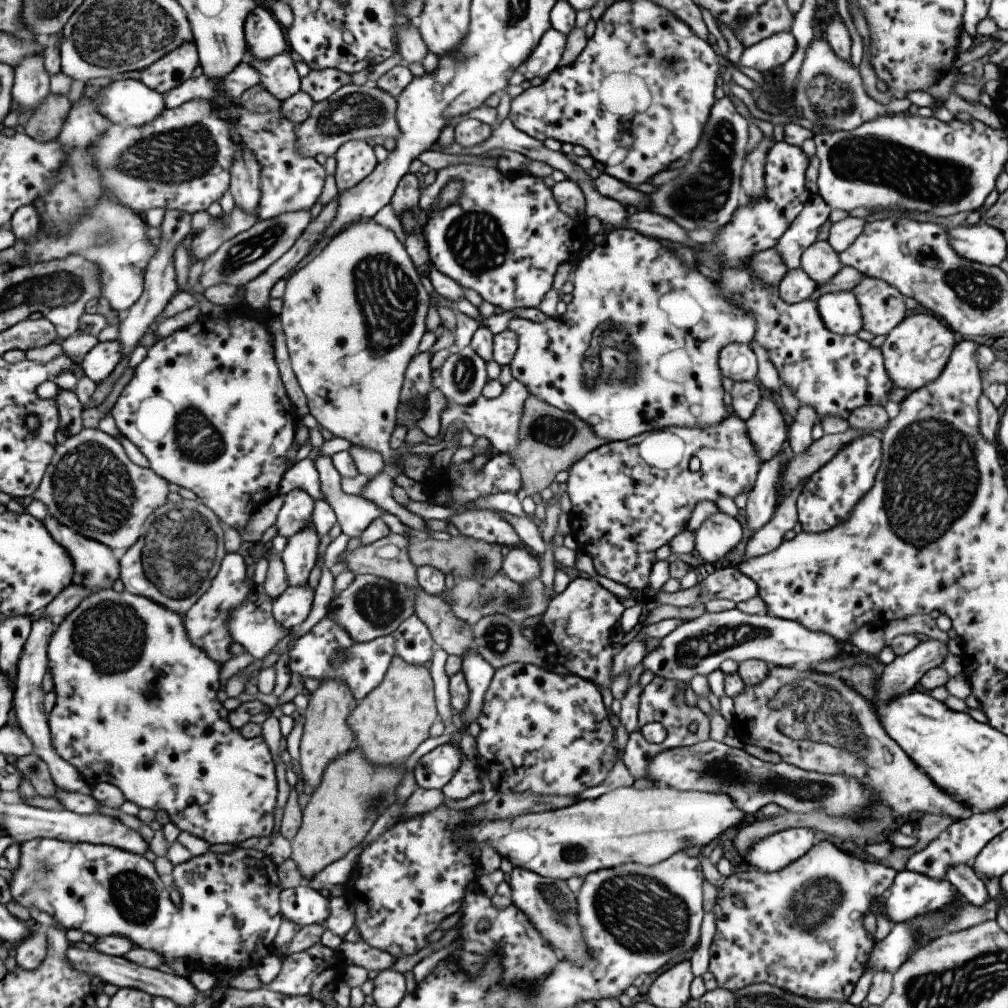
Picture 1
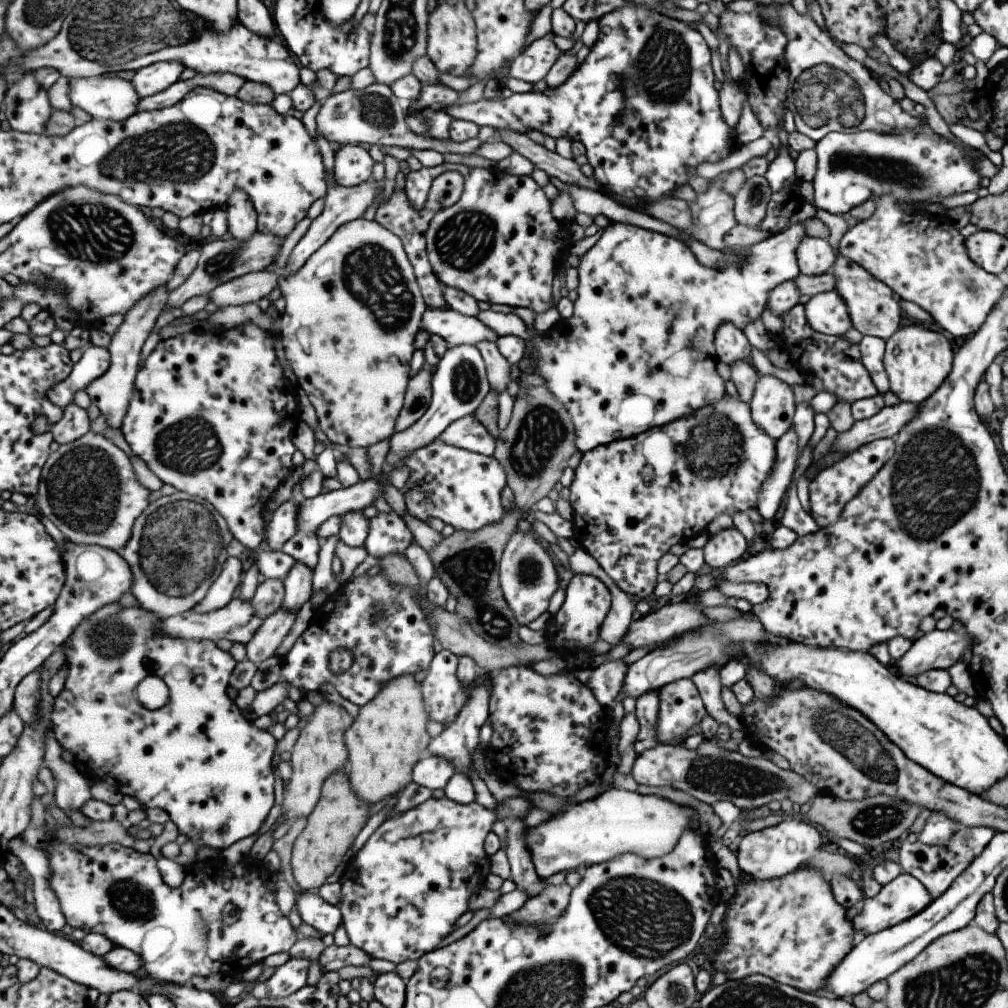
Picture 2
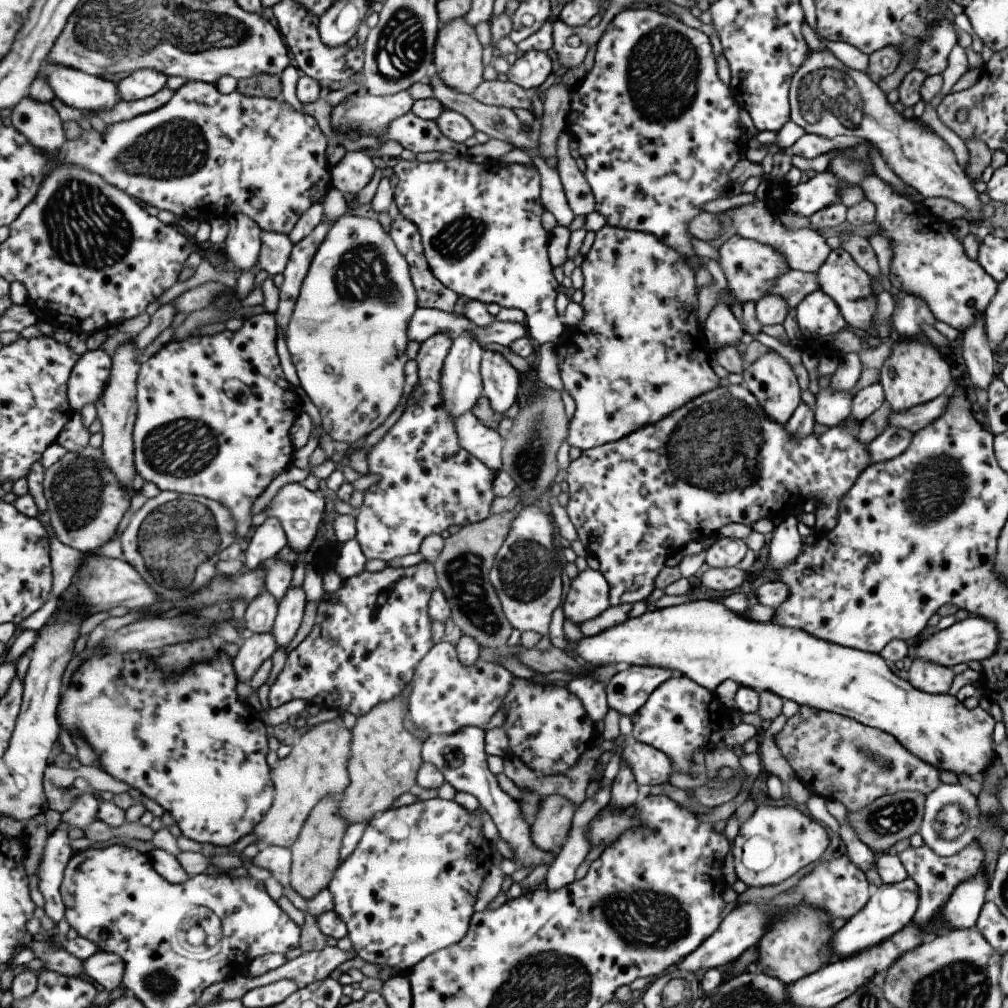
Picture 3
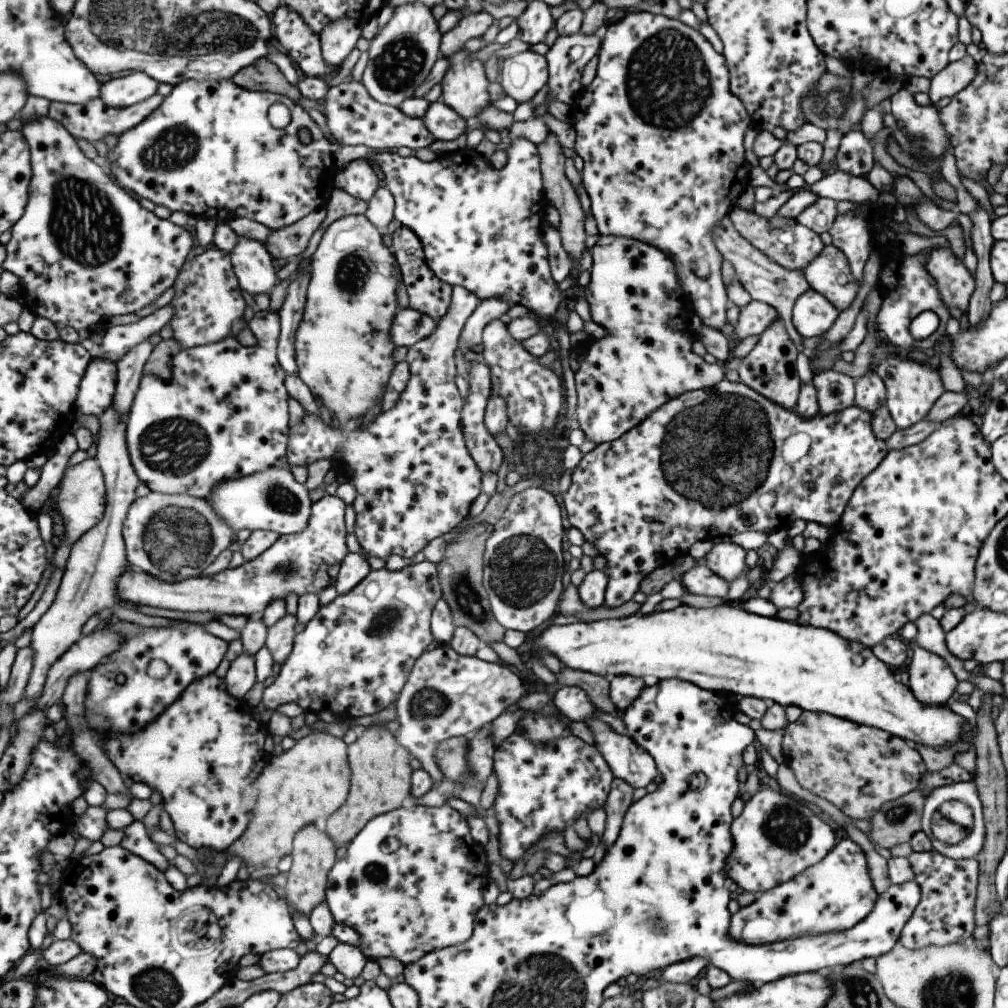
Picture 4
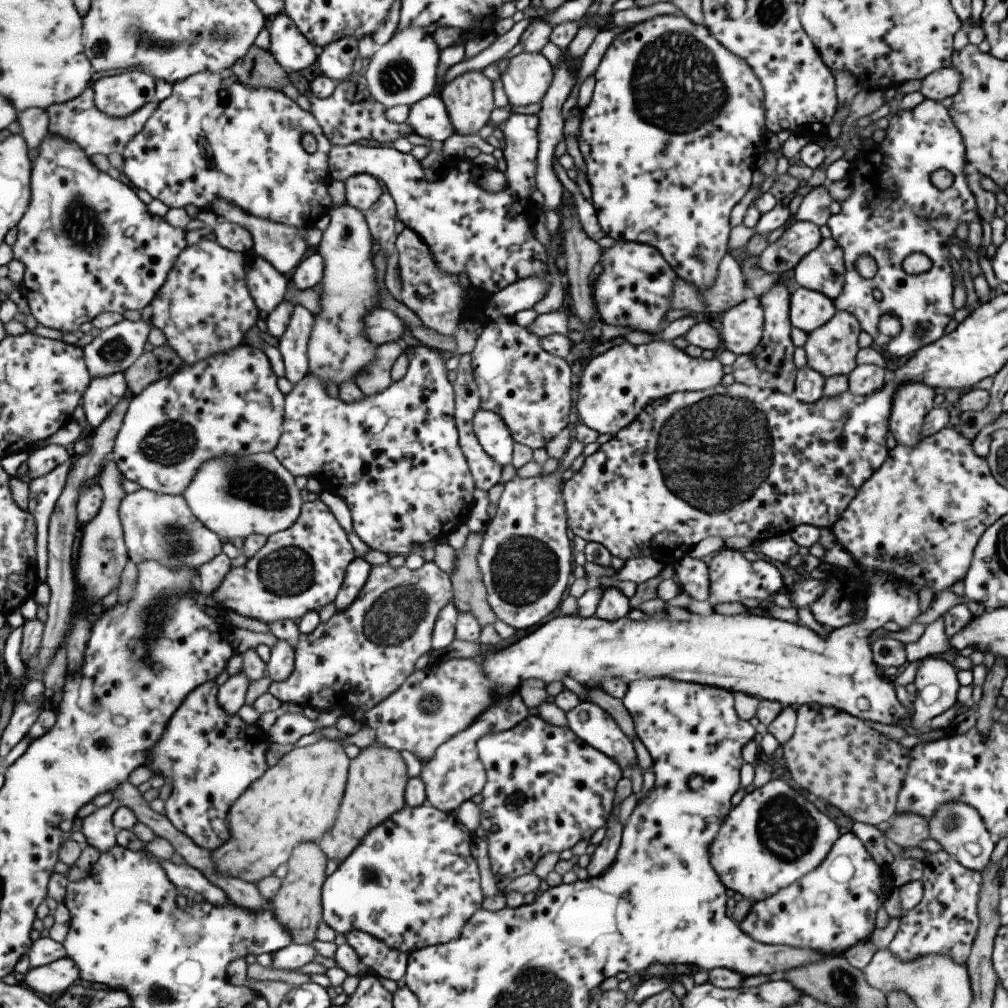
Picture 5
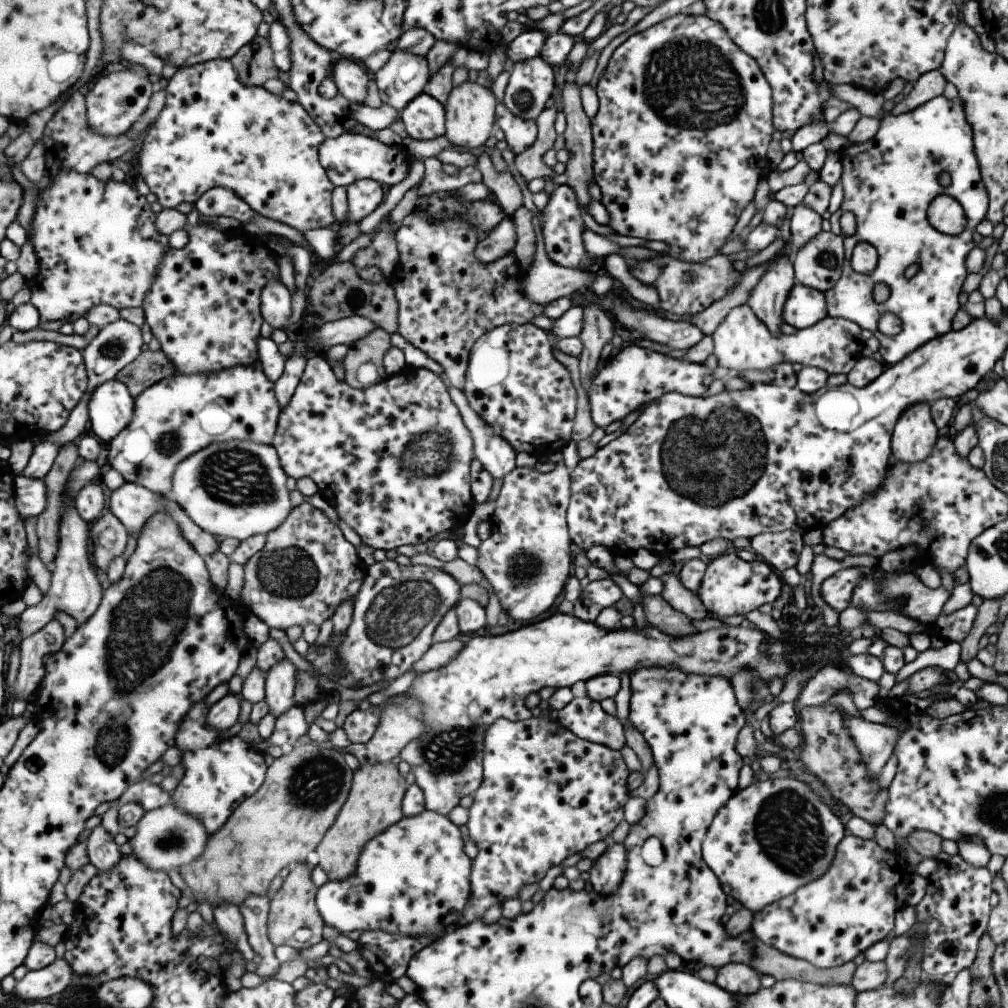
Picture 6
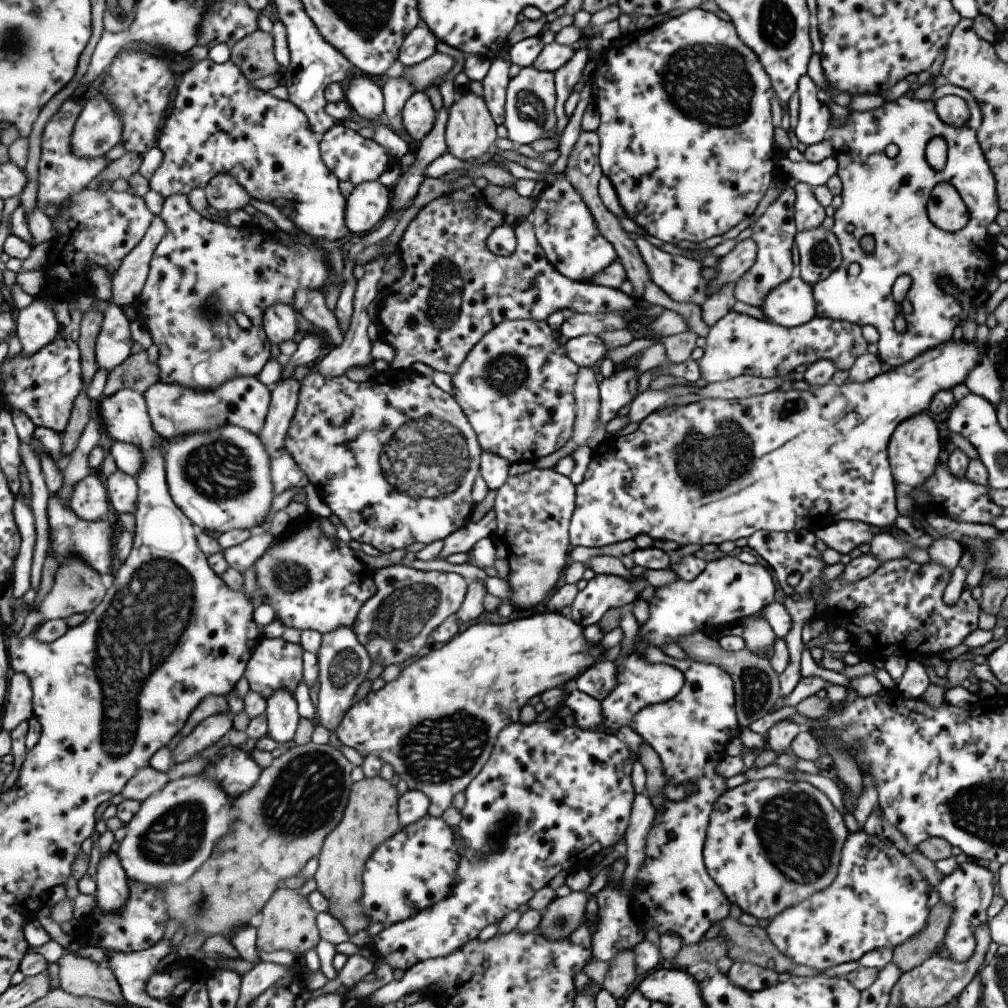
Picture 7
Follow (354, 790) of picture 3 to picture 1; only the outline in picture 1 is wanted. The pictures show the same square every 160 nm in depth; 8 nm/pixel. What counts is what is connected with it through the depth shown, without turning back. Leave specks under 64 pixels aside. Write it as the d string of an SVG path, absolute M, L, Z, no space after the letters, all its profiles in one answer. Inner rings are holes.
M394 658L382 684L358 702L349 721L356 734L356 746L364 750L372 763L396 767L401 765L404 768L403 762L407 762L407 758L411 758L411 754L415 754L415 750L419 750L419 746L431 738L431 726L440 721L430 666L412 665L402 658Z

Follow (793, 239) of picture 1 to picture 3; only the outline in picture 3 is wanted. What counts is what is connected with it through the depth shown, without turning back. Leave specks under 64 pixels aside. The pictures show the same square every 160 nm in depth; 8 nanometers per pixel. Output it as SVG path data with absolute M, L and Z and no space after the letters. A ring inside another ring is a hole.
M605 223L595 233L592 245L588 252L583 255L580 270L583 277L582 287L580 288L582 292L580 305L583 309L583 316L576 325L563 326L562 333L555 342L554 355L563 390L567 392L569 398L573 399L575 406L571 419L568 420L566 441L569 446L575 446L575 448L584 451L608 442L615 442L641 428L641 426L645 426L645 424L661 420L692 398L717 388L721 382L709 366L708 358L711 351L704 344L705 338L702 334L701 323L697 321L697 314L695 313L698 292L695 281L693 281L695 270L688 265L688 262L676 250L667 246L652 234L619 229ZM731 234L726 241L723 241L723 244L720 244L718 249L718 266L725 274L724 277L727 283L726 289L719 291L718 295L729 308L730 305L727 303L729 296L733 297L741 306L747 301L758 301L763 295L768 294L769 288L772 288L774 285L775 279L789 270L784 256L780 252L773 250L769 245L761 244L753 239L743 238L737 234Z

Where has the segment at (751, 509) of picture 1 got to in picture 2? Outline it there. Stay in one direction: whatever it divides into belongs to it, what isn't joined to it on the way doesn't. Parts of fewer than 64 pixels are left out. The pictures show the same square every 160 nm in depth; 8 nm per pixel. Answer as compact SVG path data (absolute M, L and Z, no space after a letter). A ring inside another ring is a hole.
M792 426L775 441L775 450L773 464L759 487L754 504L762 520L775 519L782 509L782 496L788 489L797 458L797 438Z

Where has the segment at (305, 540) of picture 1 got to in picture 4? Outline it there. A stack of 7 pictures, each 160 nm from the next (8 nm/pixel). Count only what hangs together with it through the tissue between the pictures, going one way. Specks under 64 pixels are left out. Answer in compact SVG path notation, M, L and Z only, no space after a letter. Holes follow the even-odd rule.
M287 613L276 625L268 628L266 645L273 653L276 662L279 662L281 666L293 652L297 621L296 614Z

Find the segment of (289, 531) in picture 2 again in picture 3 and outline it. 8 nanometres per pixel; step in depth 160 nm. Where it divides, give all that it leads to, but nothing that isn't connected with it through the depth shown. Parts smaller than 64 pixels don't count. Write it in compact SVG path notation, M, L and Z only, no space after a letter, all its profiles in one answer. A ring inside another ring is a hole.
M269 517L244 543L245 564L254 571L262 566L263 561L277 557L288 545L288 536L279 517Z

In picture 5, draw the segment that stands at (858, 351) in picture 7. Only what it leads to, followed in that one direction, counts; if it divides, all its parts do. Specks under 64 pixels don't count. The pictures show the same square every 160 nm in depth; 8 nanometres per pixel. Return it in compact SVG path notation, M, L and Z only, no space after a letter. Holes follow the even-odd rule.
M748 295L738 305L724 311L720 334L721 348L736 356L750 354L762 335L763 311L759 299ZM836 310L835 314L818 329L812 330L803 346L806 354L806 365L818 372L824 379L833 375L848 375L855 368L854 361L857 348L857 335L860 326L849 311Z

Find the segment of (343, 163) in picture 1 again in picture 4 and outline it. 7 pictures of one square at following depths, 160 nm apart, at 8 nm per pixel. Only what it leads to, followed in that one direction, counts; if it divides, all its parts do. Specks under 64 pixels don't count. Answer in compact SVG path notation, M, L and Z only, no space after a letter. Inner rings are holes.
M356 159L338 171L336 176L336 188L362 198L368 203L379 188L379 176L375 172L371 161Z

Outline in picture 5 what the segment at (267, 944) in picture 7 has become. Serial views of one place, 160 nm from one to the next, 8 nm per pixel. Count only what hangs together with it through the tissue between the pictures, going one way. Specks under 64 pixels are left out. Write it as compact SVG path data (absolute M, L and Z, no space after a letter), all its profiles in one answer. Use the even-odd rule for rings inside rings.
M303 841L288 862L287 874L282 879L282 887L274 898L274 909L278 921L293 935L300 945L311 944L317 939L317 931L324 920L322 890L326 884L327 872L326 852L318 842Z

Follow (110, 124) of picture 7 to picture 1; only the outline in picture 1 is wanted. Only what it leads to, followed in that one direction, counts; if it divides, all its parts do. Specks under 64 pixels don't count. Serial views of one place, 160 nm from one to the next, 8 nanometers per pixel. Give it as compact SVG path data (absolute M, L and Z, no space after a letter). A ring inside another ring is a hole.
M187 41L140 71L140 80L167 96L173 89L191 80L197 66L200 66L198 44Z

